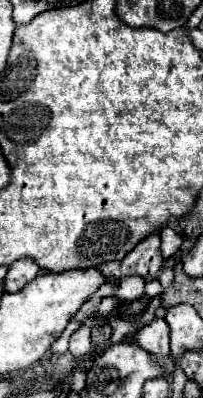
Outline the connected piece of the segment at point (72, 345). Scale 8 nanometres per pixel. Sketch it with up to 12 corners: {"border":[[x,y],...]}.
{"border":[[83,324],[69,338],[69,352],[83,358],[93,350],[91,328]]}

